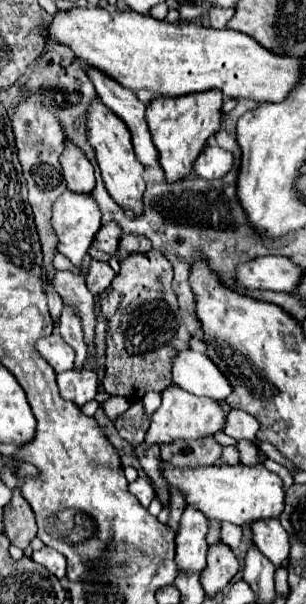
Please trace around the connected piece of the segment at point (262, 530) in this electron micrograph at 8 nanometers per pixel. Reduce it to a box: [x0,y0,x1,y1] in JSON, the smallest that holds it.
[251,521,289,568]

